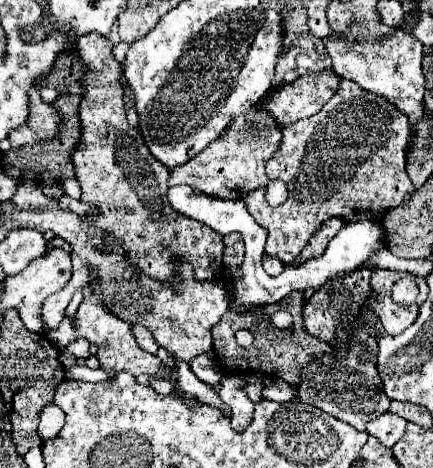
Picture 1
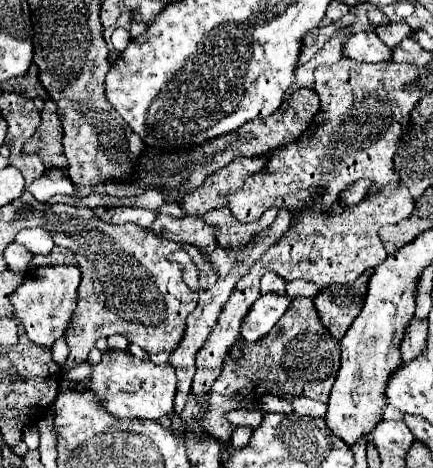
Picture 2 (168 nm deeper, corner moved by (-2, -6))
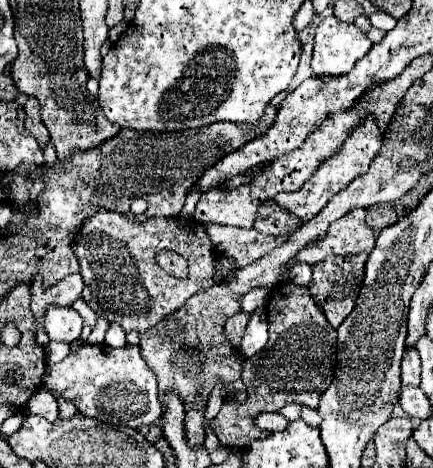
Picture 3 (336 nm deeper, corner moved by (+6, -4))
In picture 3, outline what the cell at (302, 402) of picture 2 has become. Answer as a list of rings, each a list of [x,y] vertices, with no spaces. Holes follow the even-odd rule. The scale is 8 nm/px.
[[[302,406],[300,418],[302,418],[306,424],[314,426],[314,428],[320,426],[320,414],[318,414],[318,410],[312,410],[312,408],[308,408],[308,406]]]

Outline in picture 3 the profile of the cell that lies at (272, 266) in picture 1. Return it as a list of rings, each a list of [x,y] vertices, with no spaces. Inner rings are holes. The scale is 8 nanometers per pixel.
[[[264,286],[252,288],[252,290],[242,298],[242,310],[244,310],[244,312],[254,312],[256,308],[266,306],[270,292],[272,292],[272,290],[270,290],[270,288],[264,288]]]

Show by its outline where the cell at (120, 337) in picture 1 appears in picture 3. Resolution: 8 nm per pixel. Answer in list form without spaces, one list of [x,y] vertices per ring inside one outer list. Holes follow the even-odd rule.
[[[84,344],[78,352],[68,354],[56,366],[48,366],[44,374],[44,388],[54,396],[72,400],[76,408],[90,418],[102,414],[136,414],[136,418],[108,418],[112,424],[124,424],[138,428],[140,424],[152,424],[162,416],[162,402],[158,398],[158,382],[140,354],[139,346],[110,348],[106,344]]]

